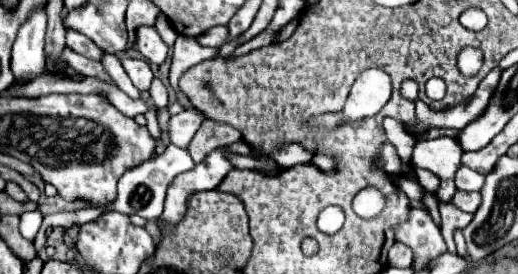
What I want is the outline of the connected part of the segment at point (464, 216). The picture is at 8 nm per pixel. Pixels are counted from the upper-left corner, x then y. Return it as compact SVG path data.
M439 201L439 213L441 213L441 234L447 245L447 251L456 254L456 245L453 239L453 229L455 227L465 227L471 223L473 213L465 213L457 209L451 203L441 203Z

